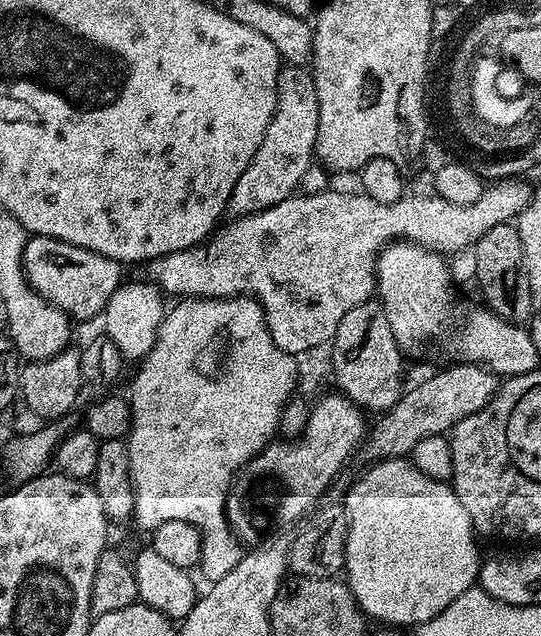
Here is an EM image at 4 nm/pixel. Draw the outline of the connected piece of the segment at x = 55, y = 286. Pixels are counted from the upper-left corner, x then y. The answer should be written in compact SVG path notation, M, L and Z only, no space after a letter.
M31 235L27 239L22 269L34 293L43 296L49 304L55 304L75 321L101 317L106 311L108 298L112 298L114 291L124 282L124 268L118 261L47 236Z

